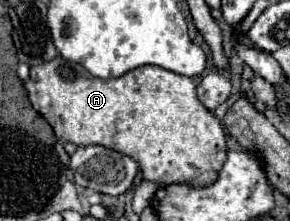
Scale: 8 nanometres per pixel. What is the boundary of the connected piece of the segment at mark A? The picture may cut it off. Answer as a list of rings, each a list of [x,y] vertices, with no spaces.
[[[55,57],[53,61],[31,67],[31,77],[25,83],[29,101],[45,121],[53,127],[55,137],[61,141],[71,141],[75,145],[103,145],[123,155],[133,157],[143,173],[143,179],[171,185],[187,183],[193,189],[211,185],[227,157],[225,131],[213,111],[205,109],[195,91],[195,81],[191,77],[167,71],[163,67],[145,65],[137,67],[117,79],[99,79],[93,77],[85,67]]]

